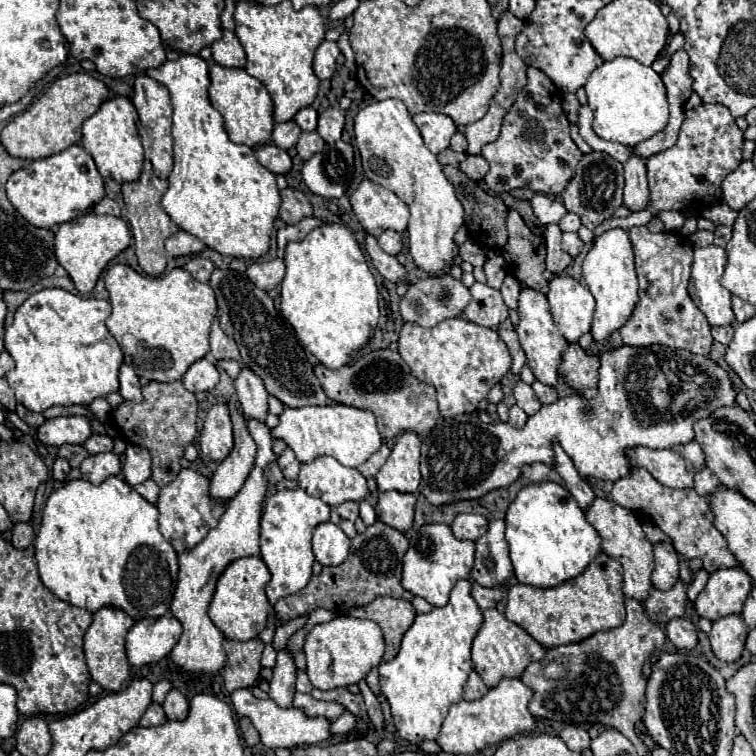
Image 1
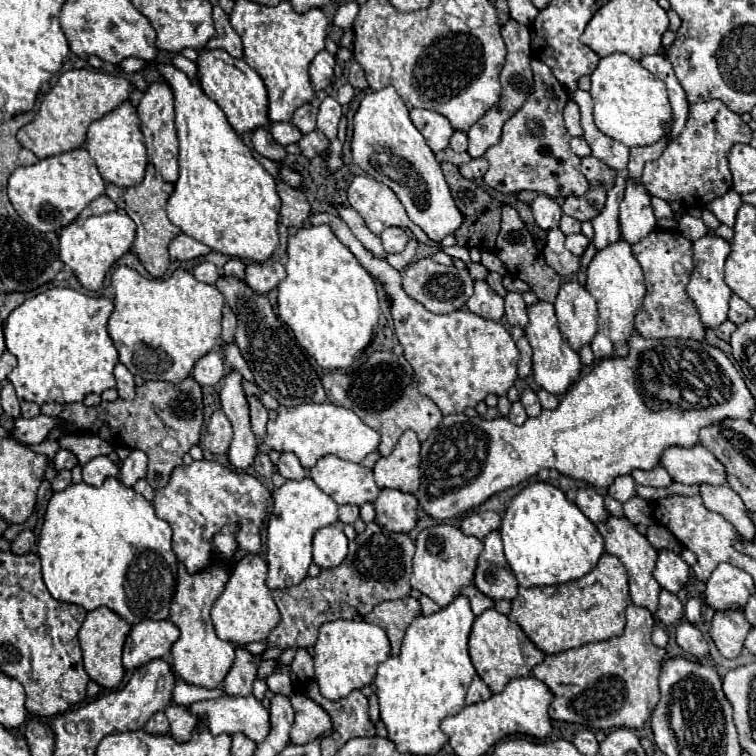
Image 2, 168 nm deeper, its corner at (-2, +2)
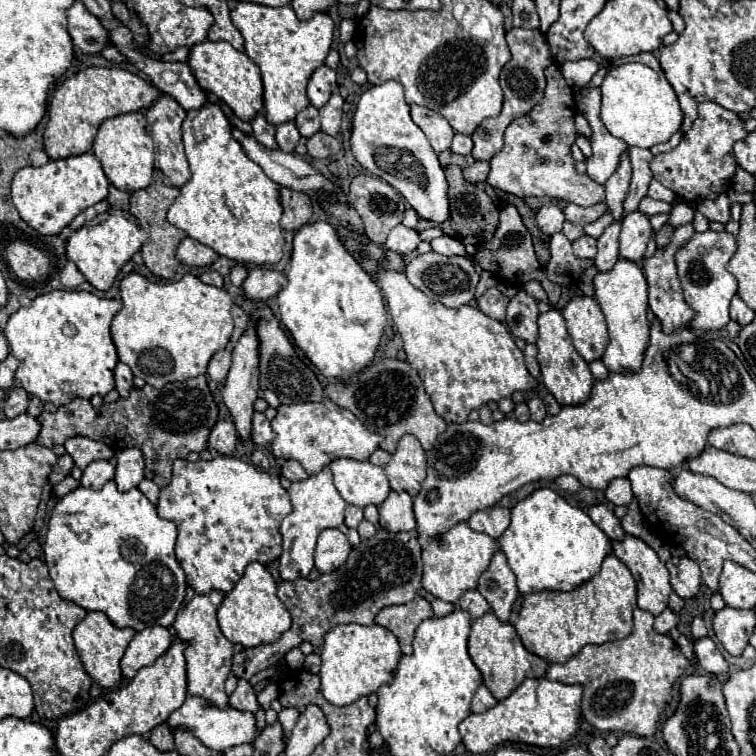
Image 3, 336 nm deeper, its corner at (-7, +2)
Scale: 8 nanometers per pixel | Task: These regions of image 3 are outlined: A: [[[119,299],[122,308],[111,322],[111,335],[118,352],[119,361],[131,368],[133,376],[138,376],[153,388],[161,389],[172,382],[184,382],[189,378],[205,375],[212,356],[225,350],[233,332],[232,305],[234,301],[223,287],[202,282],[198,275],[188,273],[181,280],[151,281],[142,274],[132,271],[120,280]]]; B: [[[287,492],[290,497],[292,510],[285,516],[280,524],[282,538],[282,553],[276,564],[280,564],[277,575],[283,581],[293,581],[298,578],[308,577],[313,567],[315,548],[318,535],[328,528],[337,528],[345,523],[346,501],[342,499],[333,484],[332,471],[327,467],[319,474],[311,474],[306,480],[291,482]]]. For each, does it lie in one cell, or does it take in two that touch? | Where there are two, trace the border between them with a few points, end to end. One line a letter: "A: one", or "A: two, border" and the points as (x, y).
A: one
B: one

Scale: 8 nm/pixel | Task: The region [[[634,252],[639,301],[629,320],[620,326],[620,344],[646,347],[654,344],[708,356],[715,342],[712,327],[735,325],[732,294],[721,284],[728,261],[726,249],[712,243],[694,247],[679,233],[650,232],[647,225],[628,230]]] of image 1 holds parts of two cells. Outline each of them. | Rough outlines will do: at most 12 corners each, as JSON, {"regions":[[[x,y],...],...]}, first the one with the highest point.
{"regions":[[[628,232],[639,301],[620,344],[709,357],[712,326],[688,292],[694,246]],[[694,247],[689,296],[712,327],[735,325],[726,249]]]}

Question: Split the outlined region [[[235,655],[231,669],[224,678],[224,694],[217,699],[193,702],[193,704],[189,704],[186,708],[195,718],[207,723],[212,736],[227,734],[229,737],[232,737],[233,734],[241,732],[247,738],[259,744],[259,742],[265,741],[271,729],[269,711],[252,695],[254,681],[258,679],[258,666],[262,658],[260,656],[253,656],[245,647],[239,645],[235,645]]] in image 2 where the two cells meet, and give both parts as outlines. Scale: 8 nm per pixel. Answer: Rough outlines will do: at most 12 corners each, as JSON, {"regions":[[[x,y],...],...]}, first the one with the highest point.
{"regions":[[[235,645],[224,693],[252,695],[262,658]],[[253,695],[193,702],[186,708],[212,736],[241,732],[259,744],[269,711]]]}

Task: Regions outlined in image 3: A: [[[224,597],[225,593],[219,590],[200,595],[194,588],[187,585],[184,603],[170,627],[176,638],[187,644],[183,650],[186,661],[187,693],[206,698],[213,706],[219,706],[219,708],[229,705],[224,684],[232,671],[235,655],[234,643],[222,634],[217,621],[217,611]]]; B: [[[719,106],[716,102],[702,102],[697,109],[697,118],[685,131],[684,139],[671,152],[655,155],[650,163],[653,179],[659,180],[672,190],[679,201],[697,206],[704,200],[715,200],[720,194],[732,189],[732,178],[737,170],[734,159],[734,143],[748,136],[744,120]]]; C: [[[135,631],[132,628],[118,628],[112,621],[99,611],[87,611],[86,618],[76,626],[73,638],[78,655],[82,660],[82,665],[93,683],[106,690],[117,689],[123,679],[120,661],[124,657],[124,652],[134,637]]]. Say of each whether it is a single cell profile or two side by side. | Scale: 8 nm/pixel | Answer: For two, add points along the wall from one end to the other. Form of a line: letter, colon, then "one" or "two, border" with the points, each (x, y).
A: one
B: one
C: one

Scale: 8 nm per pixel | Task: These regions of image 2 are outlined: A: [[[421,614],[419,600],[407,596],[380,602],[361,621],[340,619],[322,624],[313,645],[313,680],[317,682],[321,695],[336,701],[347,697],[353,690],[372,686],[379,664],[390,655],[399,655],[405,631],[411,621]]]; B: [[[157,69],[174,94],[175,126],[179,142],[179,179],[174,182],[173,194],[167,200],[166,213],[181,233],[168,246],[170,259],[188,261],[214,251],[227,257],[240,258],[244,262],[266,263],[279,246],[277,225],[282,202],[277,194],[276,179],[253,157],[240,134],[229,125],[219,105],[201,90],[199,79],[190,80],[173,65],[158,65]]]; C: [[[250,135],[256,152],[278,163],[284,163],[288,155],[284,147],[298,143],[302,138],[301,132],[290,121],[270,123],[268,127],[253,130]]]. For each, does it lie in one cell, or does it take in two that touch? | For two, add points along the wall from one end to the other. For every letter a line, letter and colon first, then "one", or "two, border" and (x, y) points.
A: two, border (364, 620), (375, 623), (384, 632), (388, 639), (391, 654)
B: two, border (181, 233), (184, 232), (195, 237), (212, 250)
C: two, border (268, 127), (270, 135), (284, 146)

